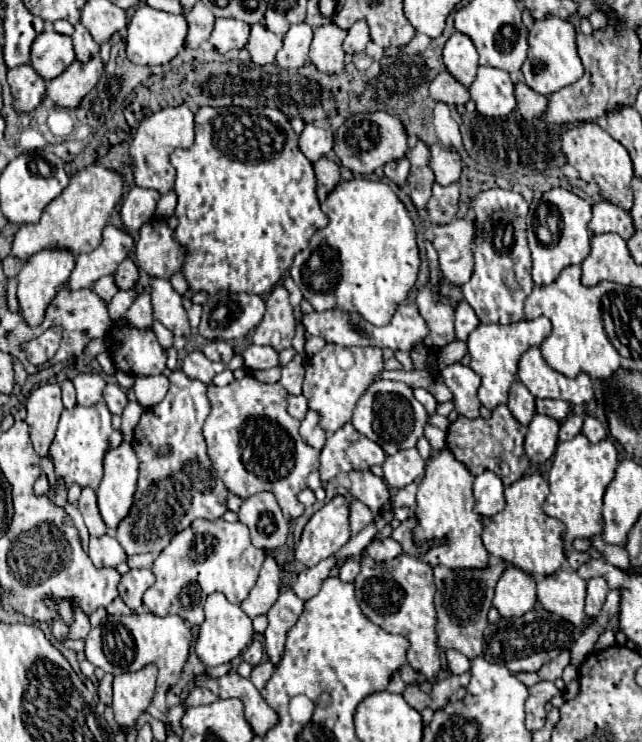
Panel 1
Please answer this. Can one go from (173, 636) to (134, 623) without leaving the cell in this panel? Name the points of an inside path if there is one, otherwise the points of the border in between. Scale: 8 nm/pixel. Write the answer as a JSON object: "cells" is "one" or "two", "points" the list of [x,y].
{"cells":"one","points":[[155,625]]}

